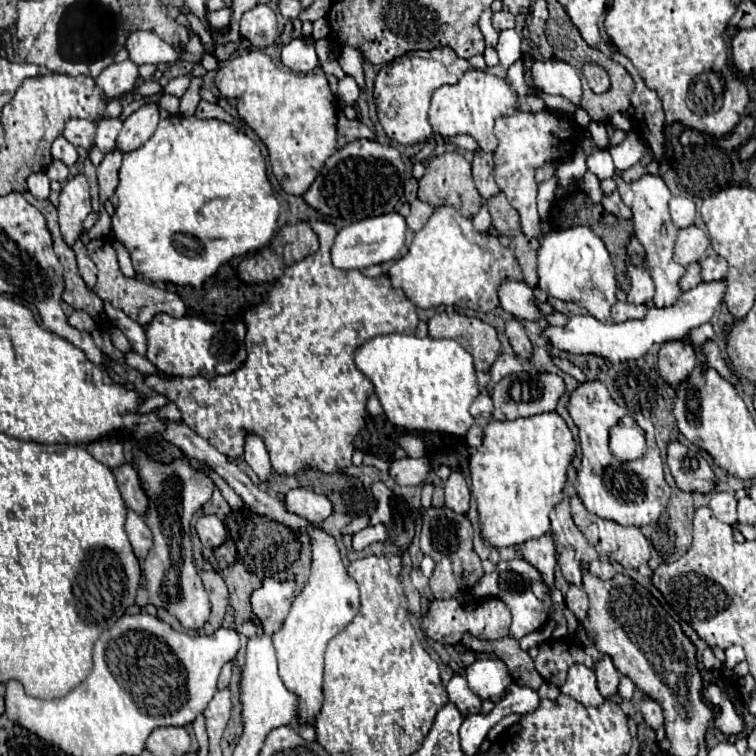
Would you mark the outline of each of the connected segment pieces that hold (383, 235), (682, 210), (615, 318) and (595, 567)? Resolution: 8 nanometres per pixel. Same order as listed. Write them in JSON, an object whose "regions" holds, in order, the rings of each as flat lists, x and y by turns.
{"regions":[[[396,212,352,222,350,226,342,228,336,234,336,242,332,246,332,264,342,270,350,270,350,268,364,270,374,264,398,260,404,248,404,234,406,234,406,220]],[[672,198,670,214,678,228,688,228,694,224,694,202,690,198]],[[616,302,610,310,610,320,612,322,626,322,632,318,644,318,646,306,632,306,628,302]],[[598,558,598,560,590,562,590,564,588,564,588,570,590,570,594,576,602,578,602,580,610,580,610,578,616,574,612,562,606,560,606,558]]]}

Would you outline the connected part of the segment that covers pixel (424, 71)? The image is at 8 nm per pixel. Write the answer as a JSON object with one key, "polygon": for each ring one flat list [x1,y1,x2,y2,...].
{"polygon":[[436,48,430,52,416,50,392,62,386,64,386,80,376,90,376,108,378,108,380,124,392,140,404,146,422,144,432,134,432,126,428,122,428,106,430,106,432,92,442,85,456,84,462,78,462,74,470,70,470,64,468,60,458,58,448,48]]}

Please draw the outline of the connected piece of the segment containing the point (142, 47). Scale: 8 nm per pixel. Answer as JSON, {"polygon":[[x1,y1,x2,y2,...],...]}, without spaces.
{"polygon":[[144,30,132,32,128,36,126,50,128,50,130,60,136,66,142,66,142,64,160,64,160,62,174,64,178,60,178,52,170,44,166,44,154,32,144,32]]}

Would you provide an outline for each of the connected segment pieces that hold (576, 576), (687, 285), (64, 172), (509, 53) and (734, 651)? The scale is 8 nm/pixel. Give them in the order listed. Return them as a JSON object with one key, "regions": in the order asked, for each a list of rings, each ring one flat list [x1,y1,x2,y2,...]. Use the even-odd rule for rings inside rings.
{"regions":[[[564,546,564,548,560,550,558,566,560,566,564,578,566,578,570,584,576,584,576,586,582,584,582,564,580,564,580,560,576,558,576,550,574,550,572,546]],[[694,262,694,264,690,264,686,268,686,274,680,278,680,290,686,292,686,290,698,286,700,282,702,282,702,278,700,278,700,266]],[[54,160,54,162,48,166,46,174,48,174,48,178,50,178,50,180,66,182,66,180,68,180,68,176,70,176,70,168,68,168,64,162,60,162,60,160]],[[510,28,510,30,502,30,498,44,496,44,496,52,500,56,500,64,504,68,508,68,510,64,514,64,516,60,522,58,522,50,520,50,520,34]],[[732,645,726,650,726,666,736,666,736,664,745,660,743,648,740,646]]]}

